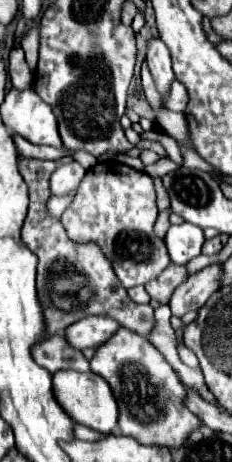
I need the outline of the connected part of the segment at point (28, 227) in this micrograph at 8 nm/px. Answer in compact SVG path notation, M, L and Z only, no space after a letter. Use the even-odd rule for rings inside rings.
M20 160L20 174L30 190L30 208L22 226L22 242L38 256L36 288L40 304L44 304L44 318L48 318L48 336L62 334L70 324L78 322L86 314L108 314L132 332L148 336L154 328L154 310L148 304L134 304L128 298L110 260L98 246L74 246L60 220L46 214L46 200L50 198L48 178L56 166L58 162L52 160ZM78 276L84 280L80 282Z

